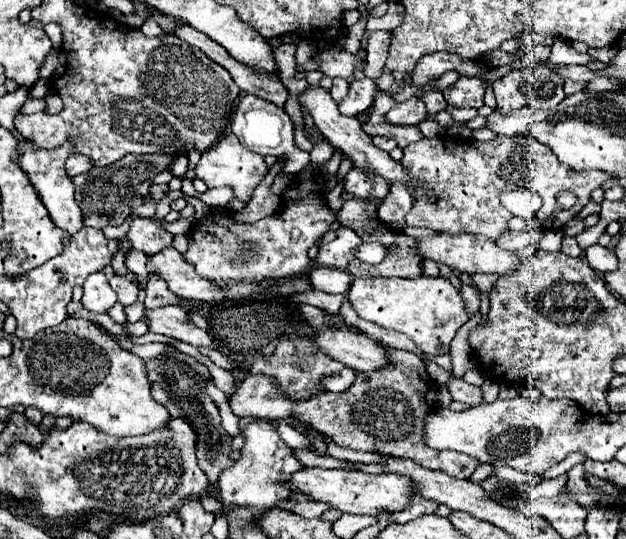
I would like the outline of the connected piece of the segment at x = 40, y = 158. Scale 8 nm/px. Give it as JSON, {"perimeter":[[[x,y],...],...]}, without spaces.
{"perimeter":[[[26,141],[26,143],[20,143],[20,149],[22,149],[20,165],[28,173],[34,189],[38,191],[46,209],[50,211],[50,217],[52,217],[54,225],[64,229],[70,235],[78,233],[82,229],[82,213],[80,213],[80,207],[74,201],[74,185],[64,171],[64,163],[74,153],[74,145],[70,145],[70,141],[66,141],[66,145],[62,145],[54,151],[46,151],[46,149],[38,149],[32,141]]]}

